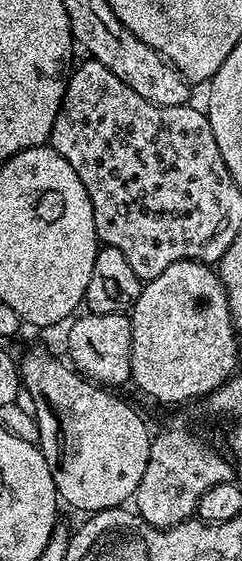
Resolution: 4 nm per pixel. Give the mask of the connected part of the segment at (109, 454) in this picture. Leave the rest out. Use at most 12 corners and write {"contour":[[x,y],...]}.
{"contour":[[39,345],[18,360],[58,498],[87,515],[143,479],[152,432]]}

